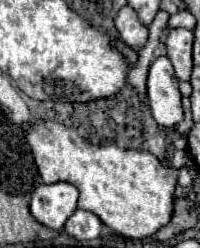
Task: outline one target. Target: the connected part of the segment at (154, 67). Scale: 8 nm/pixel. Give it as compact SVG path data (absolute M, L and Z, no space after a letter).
M158 57L150 65L146 85L148 85L148 105L154 115L154 121L160 127L176 129L184 113L180 105L178 79L174 75L174 67L168 57Z

